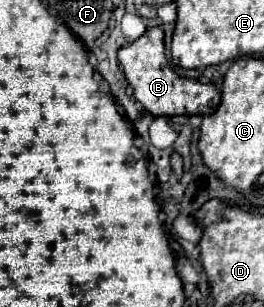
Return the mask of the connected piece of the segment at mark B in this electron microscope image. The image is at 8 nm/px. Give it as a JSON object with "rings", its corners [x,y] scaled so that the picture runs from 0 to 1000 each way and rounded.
{"rings":[[[568,88],[530,127],[447,166],[447,199],[470,218],[485,270],[508,283],[508,322],[530,329],[591,381],[652,375],[795,375],[833,336],[833,296],[803,270],[758,270],[742,257],[697,257],[667,244],[621,179],[621,101],[614,88]]]}

